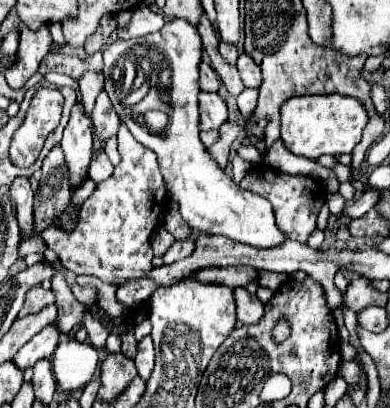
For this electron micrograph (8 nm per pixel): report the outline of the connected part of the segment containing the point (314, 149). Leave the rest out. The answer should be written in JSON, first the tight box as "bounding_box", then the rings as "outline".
{"bounding_box":[280,94,368,160],"outline":[[[340,94],[290,98],[280,108],[280,138],[292,154],[318,160],[324,154],[350,154],[362,138],[368,122],[366,110],[356,98],[340,98]]]}

